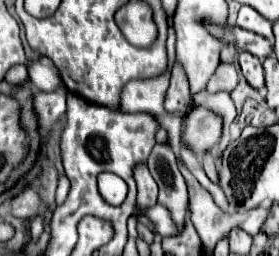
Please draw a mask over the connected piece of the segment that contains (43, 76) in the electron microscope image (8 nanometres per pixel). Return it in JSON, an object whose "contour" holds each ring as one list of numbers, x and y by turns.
{"contour":[[40,58,38,64,30,66,30,78,32,78,32,86,42,92,52,92,58,90,58,86,62,86,58,68,52,64,52,60,46,58]]}

